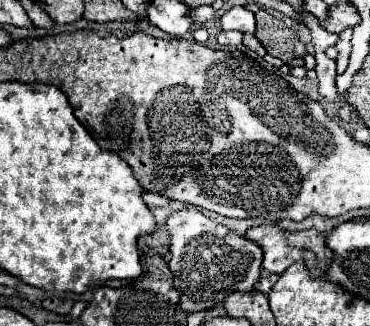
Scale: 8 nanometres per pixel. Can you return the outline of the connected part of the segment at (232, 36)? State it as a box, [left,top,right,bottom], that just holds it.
[218,32,242,46]

